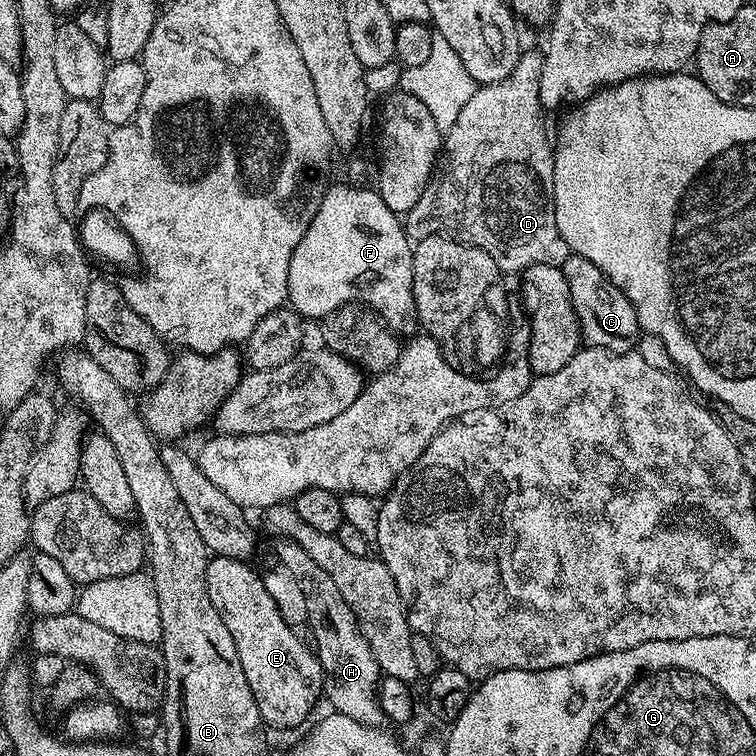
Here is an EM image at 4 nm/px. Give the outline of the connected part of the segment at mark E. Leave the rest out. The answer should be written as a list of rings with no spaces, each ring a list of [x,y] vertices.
[[[213,555],[206,570],[210,602],[214,602],[214,610],[234,638],[238,662],[242,662],[242,674],[250,682],[261,721],[267,727],[296,728],[307,718],[316,699],[321,699],[322,666],[315,651],[300,641],[301,633],[283,621],[278,606],[266,592],[261,573],[251,566],[243,560]]]

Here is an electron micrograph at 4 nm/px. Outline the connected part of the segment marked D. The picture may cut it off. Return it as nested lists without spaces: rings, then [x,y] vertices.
[[[528,49],[521,53],[509,79],[483,84],[470,99],[457,121],[443,135],[441,151],[424,193],[404,216],[405,232],[411,241],[449,235],[485,250],[501,273],[523,273],[534,265],[562,266],[570,254],[554,218],[554,146],[548,138],[546,109],[541,105],[543,53]]]

